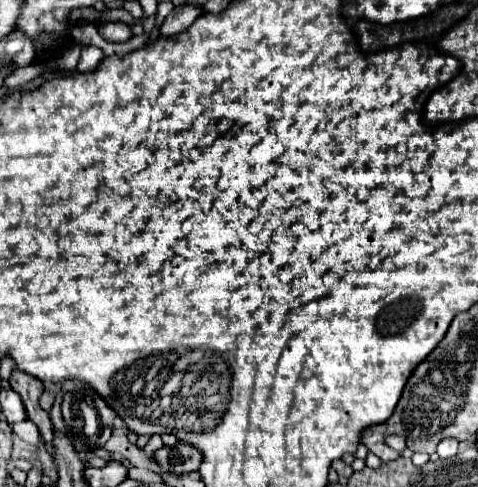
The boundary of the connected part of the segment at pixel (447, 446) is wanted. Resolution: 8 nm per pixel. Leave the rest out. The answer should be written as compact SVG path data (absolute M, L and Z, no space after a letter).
M445 439L445 441L441 441L441 443L437 445L437 455L439 455L441 459L449 459L449 457L453 457L453 455L457 453L457 445L459 445L459 441L455 441L455 439Z

